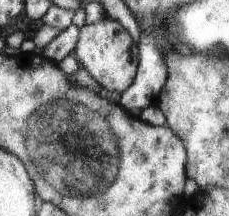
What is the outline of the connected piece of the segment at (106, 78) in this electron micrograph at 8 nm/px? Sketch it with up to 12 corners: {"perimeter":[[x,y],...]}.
{"perimeter":[[105,16],[80,28],[73,52],[103,88],[137,78],[138,41]]}

